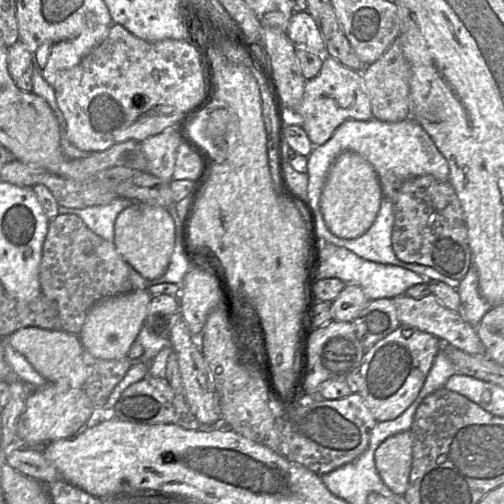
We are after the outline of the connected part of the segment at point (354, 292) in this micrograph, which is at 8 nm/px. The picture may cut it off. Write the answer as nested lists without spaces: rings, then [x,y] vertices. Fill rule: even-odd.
[[[346,284],[341,293],[331,302],[332,321],[352,322],[369,301],[361,287]]]

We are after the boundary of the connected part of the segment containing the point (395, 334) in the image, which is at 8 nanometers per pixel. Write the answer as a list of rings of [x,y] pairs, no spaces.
[[[399,325],[365,352],[359,367],[361,389],[358,393],[377,422],[397,418],[412,404],[424,384],[435,356],[442,349],[442,344],[429,333]]]

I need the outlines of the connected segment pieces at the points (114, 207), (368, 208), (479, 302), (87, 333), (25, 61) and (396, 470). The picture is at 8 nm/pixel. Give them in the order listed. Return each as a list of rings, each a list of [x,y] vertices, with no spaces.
[[[117,197],[112,200],[110,203],[105,205],[96,205],[86,208],[68,208],[64,206],[58,206],[59,214],[74,214],[82,219],[85,225],[93,231],[98,236],[102,237],[106,241],[114,242],[114,223],[118,214],[132,203],[139,203],[137,201],[131,201],[123,197]]]
[[[345,151],[333,162],[320,199],[320,210],[330,232],[341,239],[356,239],[373,225],[382,200],[379,178],[372,165],[359,153]]]
[[[471,265],[459,282],[457,292],[460,296],[460,314],[464,321],[477,328],[483,316],[493,307],[480,294],[478,288],[478,274]]]
[[[136,290],[95,303],[89,310],[79,334],[83,347],[97,359],[120,360],[127,358],[131,345],[144,325],[151,299],[152,296],[148,290]]]
[[[20,40],[7,49],[9,74],[15,85],[24,92],[32,91],[32,73],[35,68],[32,55]]]
[[[404,431],[388,437],[376,449],[374,461],[383,483],[396,495],[404,495],[412,464],[413,435]]]

